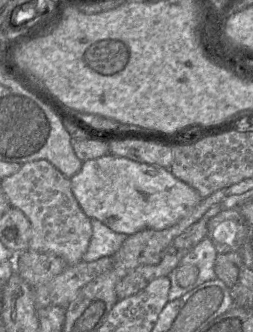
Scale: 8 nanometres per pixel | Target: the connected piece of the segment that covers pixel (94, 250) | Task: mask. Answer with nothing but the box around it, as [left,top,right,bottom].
[81,219,128,262]

